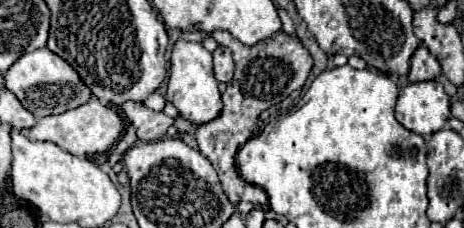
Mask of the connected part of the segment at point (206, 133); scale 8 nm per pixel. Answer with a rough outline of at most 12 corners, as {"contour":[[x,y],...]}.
{"contour":[[283,30],[255,46],[211,32],[233,52],[221,114],[195,128],[233,204],[267,204],[235,154],[263,110],[305,86],[313,58]]}

